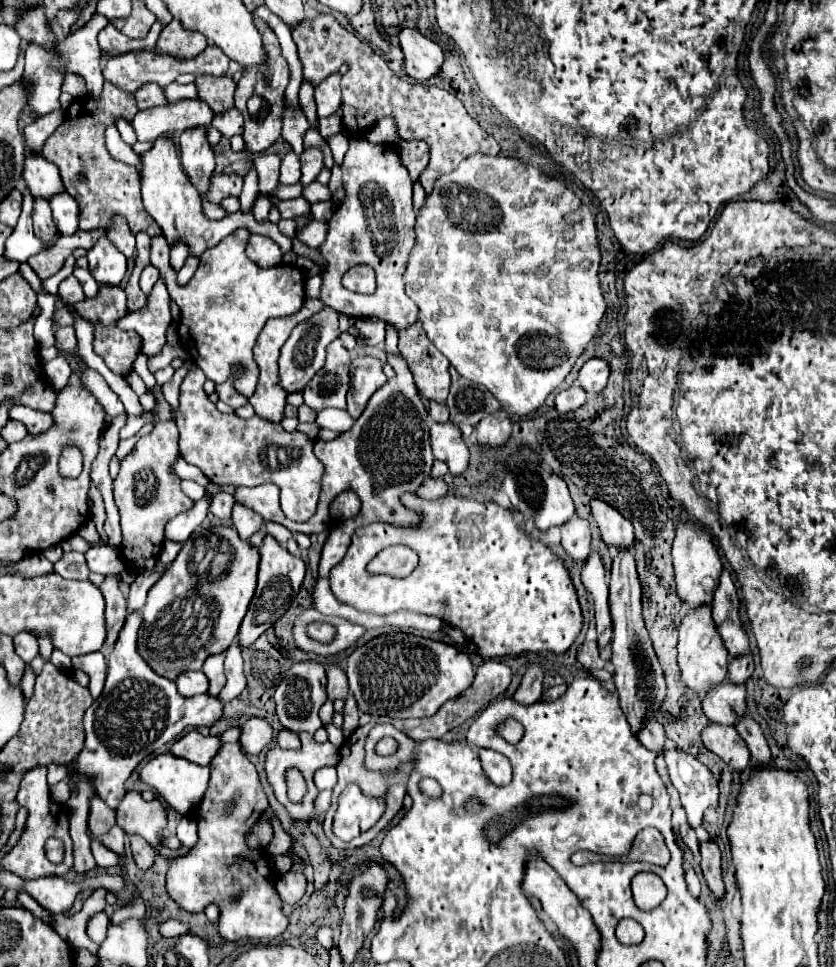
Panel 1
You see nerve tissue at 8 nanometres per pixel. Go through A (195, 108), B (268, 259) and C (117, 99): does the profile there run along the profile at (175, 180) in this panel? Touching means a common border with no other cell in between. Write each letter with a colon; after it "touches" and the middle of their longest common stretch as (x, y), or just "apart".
A: touches (161, 134)
B: touches (271, 239)
C: touches (145, 207)

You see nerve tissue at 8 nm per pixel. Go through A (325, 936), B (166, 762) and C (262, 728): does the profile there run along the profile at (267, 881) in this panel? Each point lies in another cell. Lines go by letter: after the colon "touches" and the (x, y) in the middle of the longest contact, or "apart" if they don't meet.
A: apart
B: touches (205, 790)
C: touches (242, 748)

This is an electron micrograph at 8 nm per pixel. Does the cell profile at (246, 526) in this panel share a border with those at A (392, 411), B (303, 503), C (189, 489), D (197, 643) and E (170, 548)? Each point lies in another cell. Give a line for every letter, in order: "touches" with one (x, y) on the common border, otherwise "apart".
A: touches (251, 509)
B: apart
C: apart
D: touches (238, 535)
E: apart

